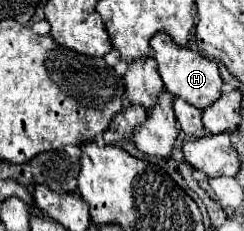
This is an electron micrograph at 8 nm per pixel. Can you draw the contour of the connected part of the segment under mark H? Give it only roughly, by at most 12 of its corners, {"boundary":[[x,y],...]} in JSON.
{"boundary":[[150,39],[164,87],[198,109],[222,95],[218,63]]}

